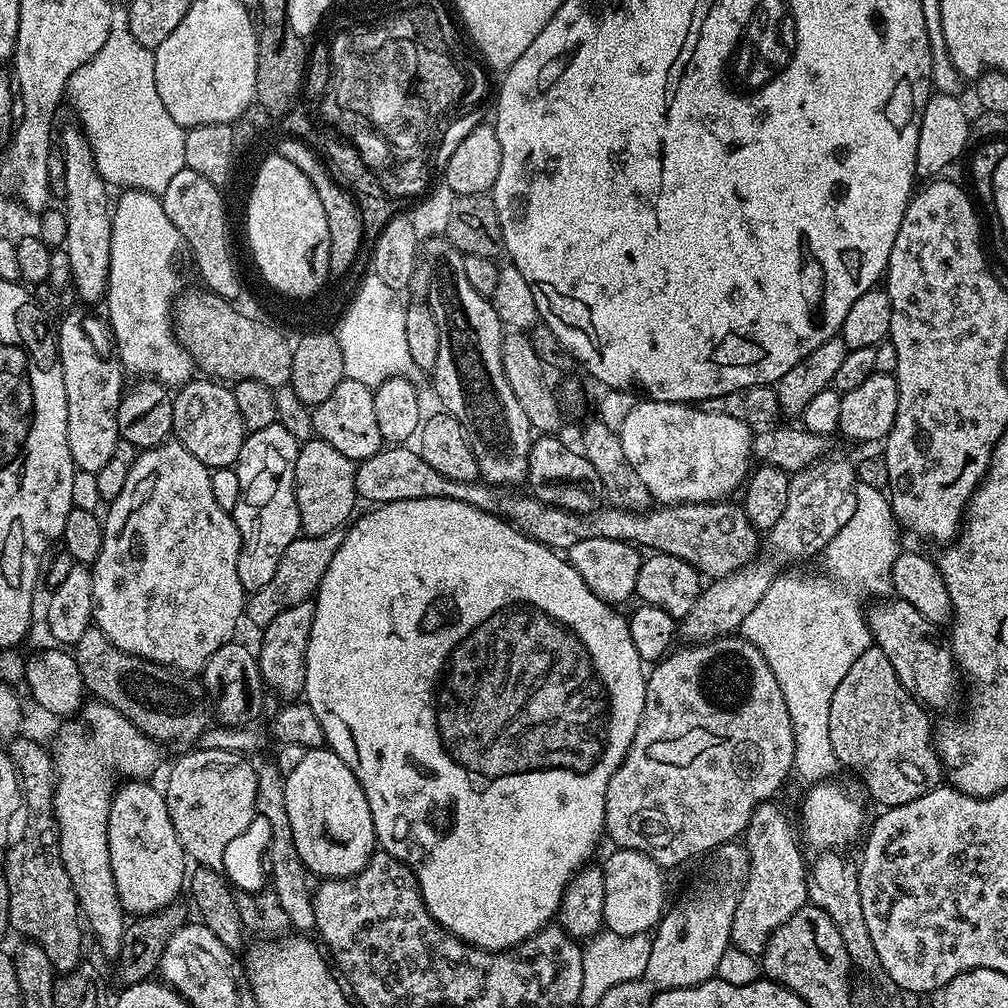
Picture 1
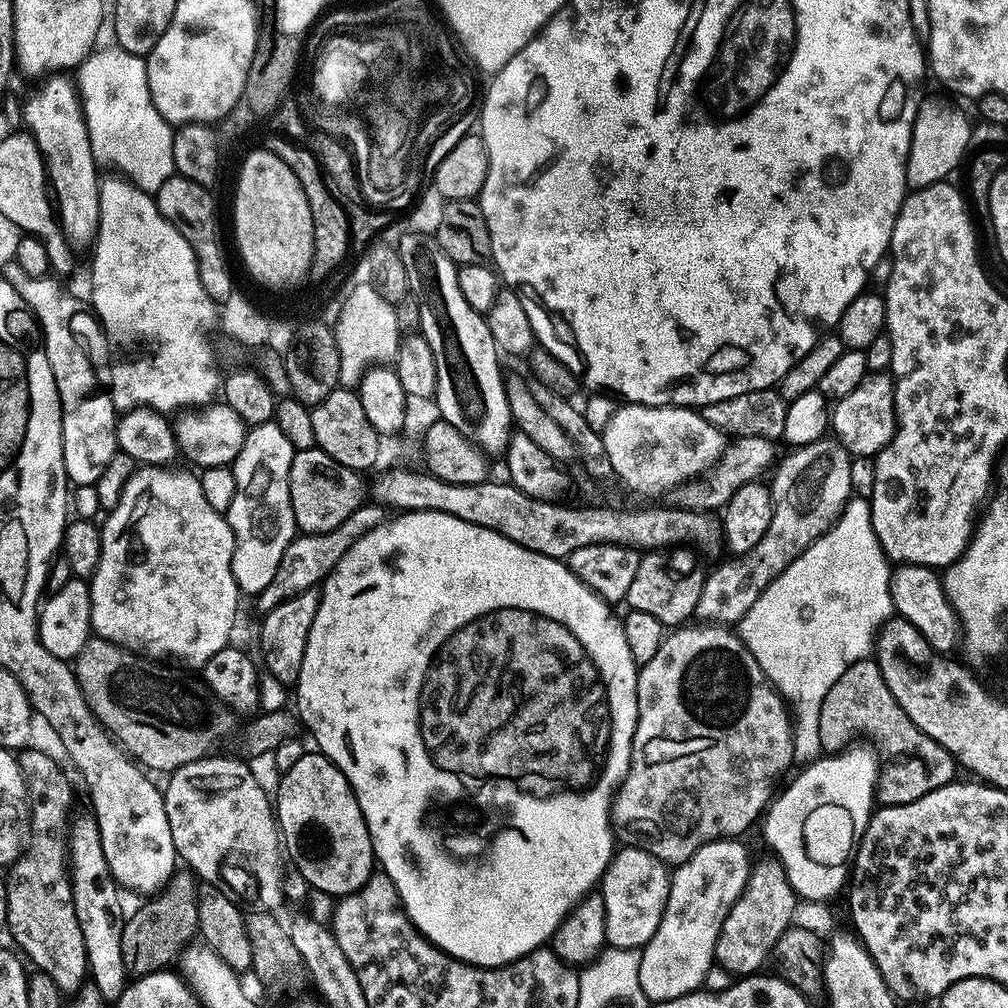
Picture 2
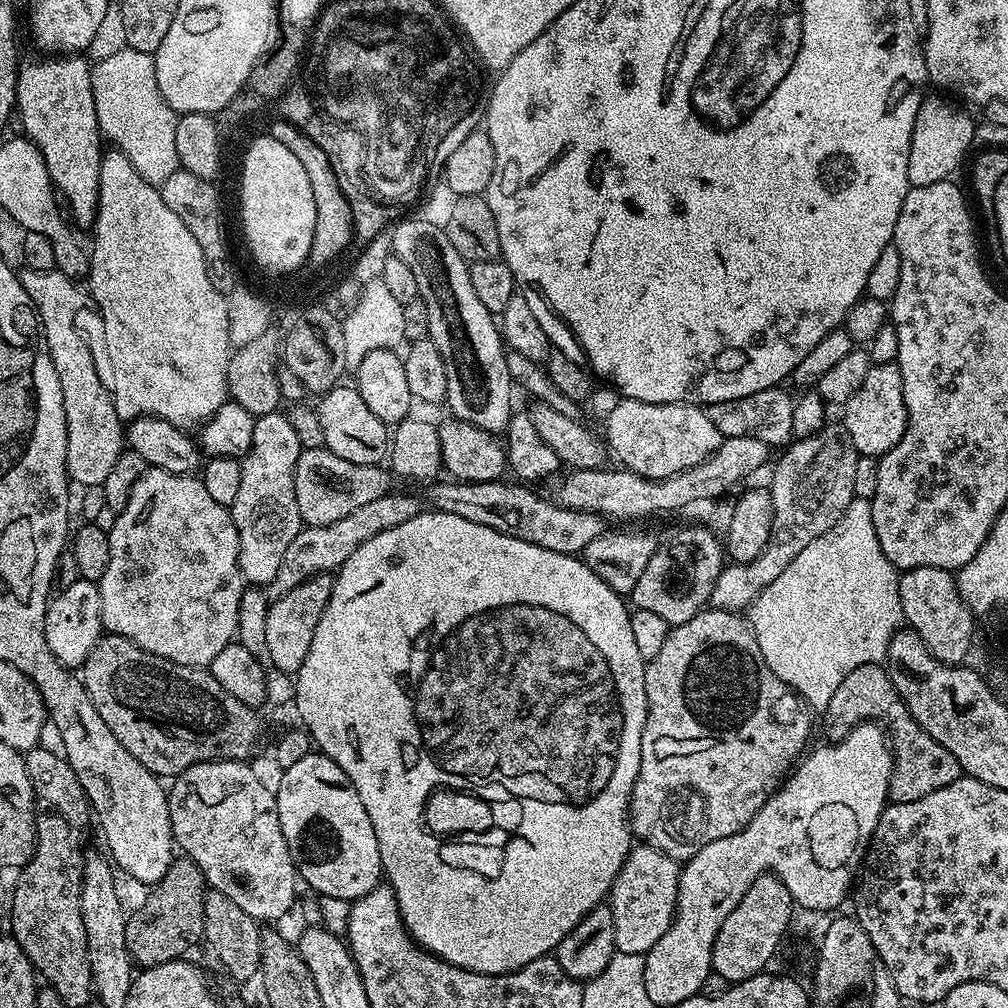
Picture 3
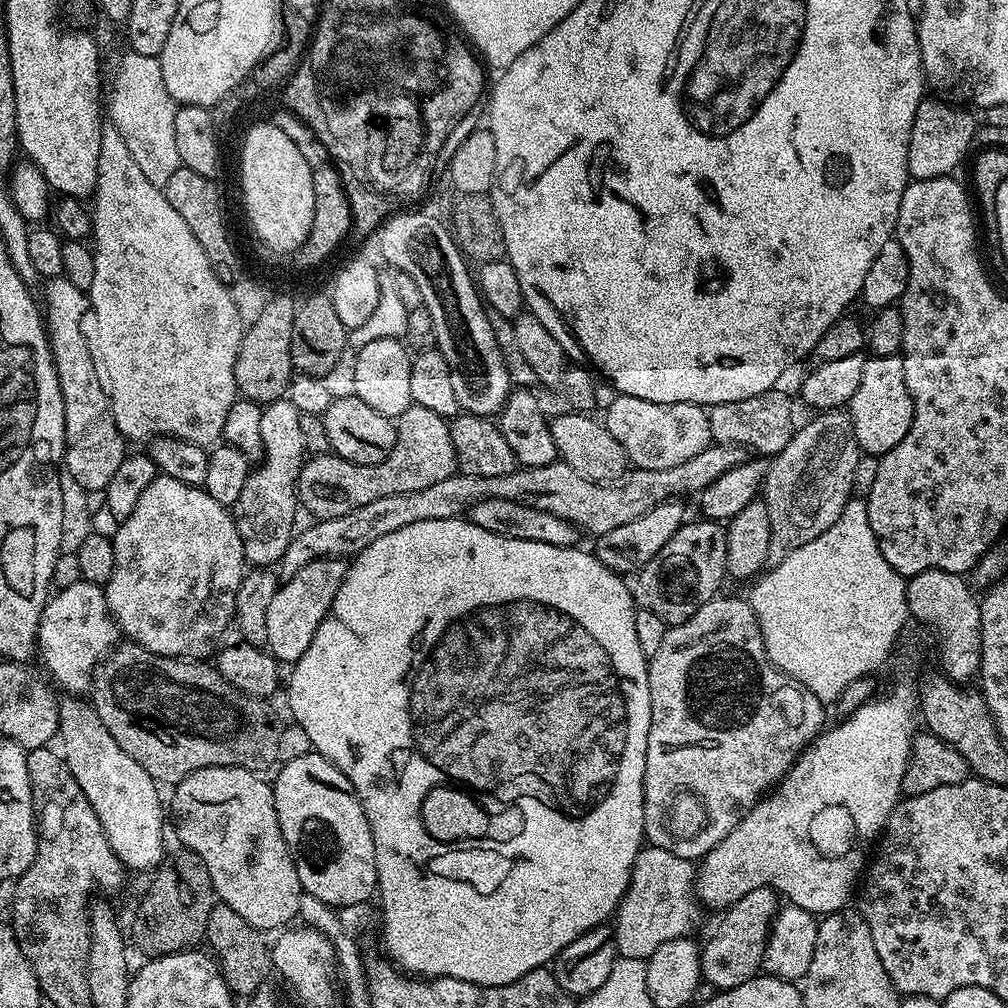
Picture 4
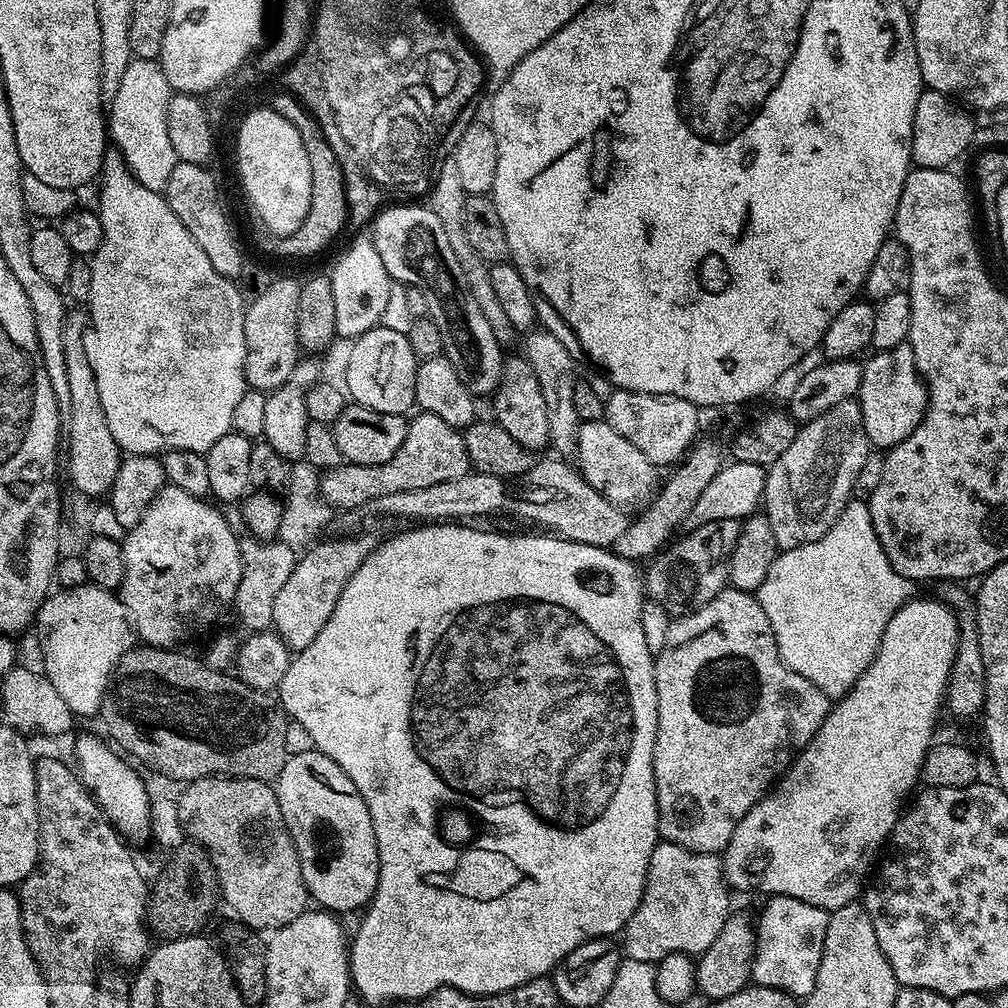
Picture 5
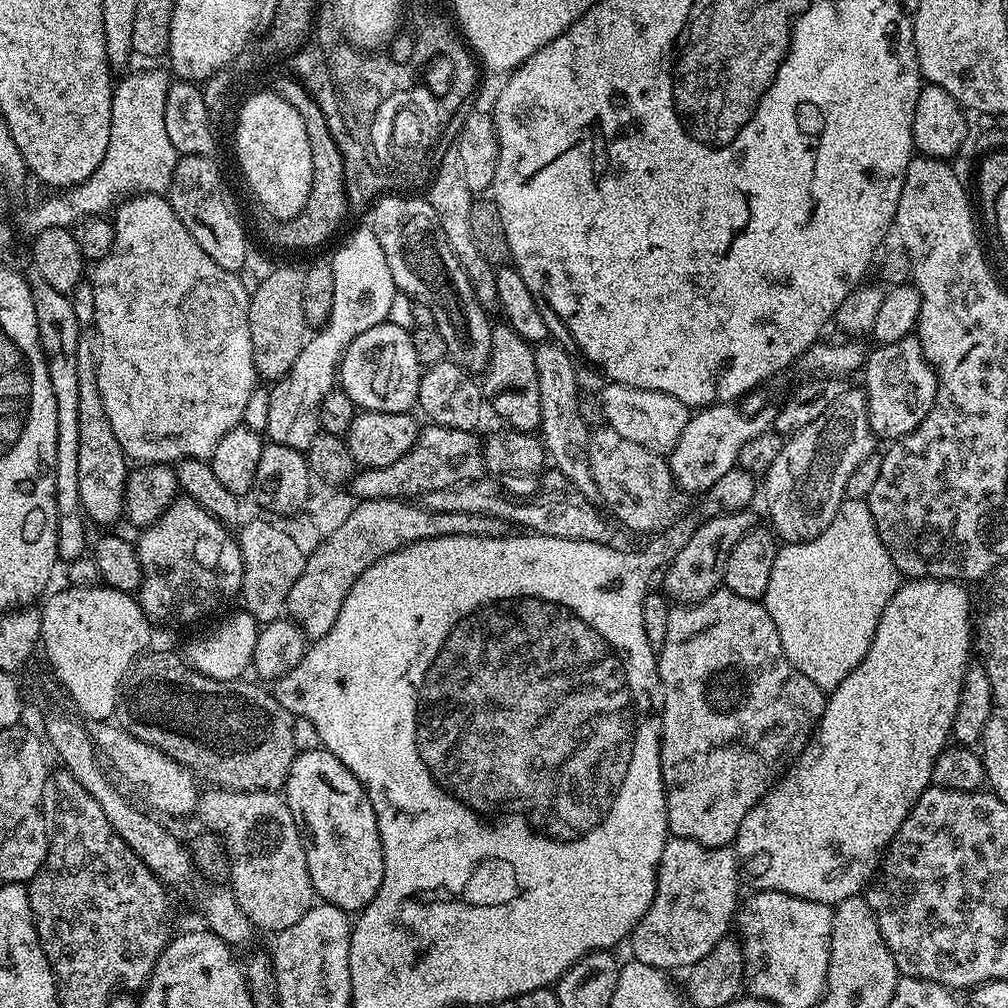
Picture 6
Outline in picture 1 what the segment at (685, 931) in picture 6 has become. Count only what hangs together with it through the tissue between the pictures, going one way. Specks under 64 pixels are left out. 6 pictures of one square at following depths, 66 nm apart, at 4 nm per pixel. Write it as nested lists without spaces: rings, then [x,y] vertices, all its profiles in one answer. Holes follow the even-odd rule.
[[[616,848],[605,860],[602,860],[602,867],[606,882],[604,928],[623,936],[651,933],[666,911],[666,903],[664,904],[665,873],[660,865],[655,864],[649,856],[638,850]]]

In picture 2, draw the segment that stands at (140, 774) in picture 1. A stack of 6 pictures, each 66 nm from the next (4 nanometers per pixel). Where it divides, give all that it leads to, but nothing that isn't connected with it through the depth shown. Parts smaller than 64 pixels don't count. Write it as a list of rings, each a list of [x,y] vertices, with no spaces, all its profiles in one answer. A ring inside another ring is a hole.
[[[91,815],[71,821],[68,833],[68,862],[72,877],[72,901],[74,914],[78,914],[78,926],[82,926],[82,938],[86,946],[86,958],[91,983],[98,986],[102,998],[109,1002],[120,999],[130,977],[122,962],[122,930],[126,919],[124,904],[120,901],[122,889],[102,854],[102,838],[95,819]]]

